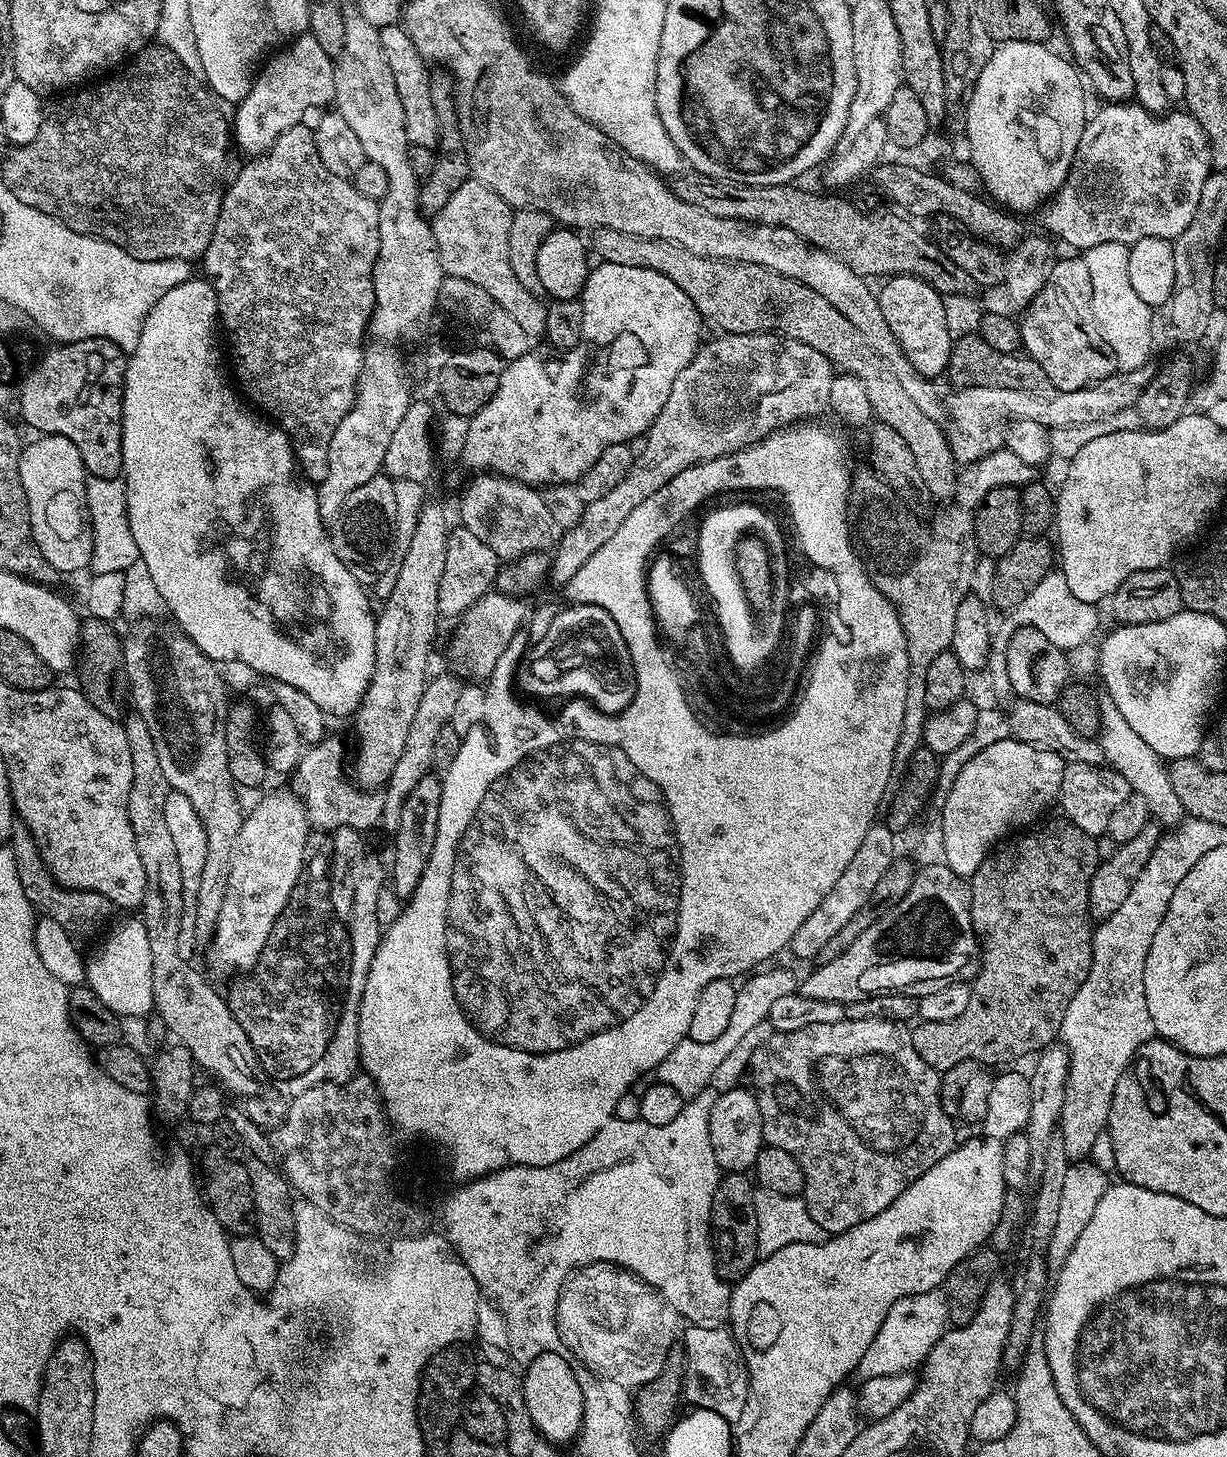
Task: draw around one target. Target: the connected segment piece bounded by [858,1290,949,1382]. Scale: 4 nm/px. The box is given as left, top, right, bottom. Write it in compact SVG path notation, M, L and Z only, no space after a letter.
M937 1290L898 1298L898 1302L894 1302L894 1306L890 1306L890 1314L886 1314L874 1342L870 1342L870 1350L866 1350L866 1354L862 1358L858 1376L861 1376L861 1381L870 1382L874 1378L886 1378L892 1374L902 1374L919 1369L948 1327L948 1300L944 1297L943 1291Z

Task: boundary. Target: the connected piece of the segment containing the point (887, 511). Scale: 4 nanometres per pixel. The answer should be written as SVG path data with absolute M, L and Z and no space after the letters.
M1007 450L992 452L986 458L974 461L959 473L954 502L933 518L932 529L920 525L921 517L905 507L871 467L864 466L857 476L855 473L851 477L848 506L854 521L855 543L862 553L864 568L872 584L896 607L906 634L908 685L904 730L900 733L899 745L905 757L922 747L924 739L924 721L929 715L924 704L926 666L930 666L938 654L951 649L958 606L973 591L972 575L976 572L978 557L976 512L980 509L980 501L995 488L1033 483L1037 479L1036 472L1033 465L1022 462L1018 454Z

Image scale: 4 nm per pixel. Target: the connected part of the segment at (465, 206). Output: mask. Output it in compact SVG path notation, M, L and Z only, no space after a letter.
M469 178L462 182L434 216L431 221L432 236L436 240L438 258L445 277L453 276L476 283L495 307L506 310L506 314L510 314L510 318L514 318L514 322L526 330L529 341L536 342L547 330L548 309L537 293L526 290L526 286L514 278L508 253L512 214L513 209L502 198L498 198L490 186Z

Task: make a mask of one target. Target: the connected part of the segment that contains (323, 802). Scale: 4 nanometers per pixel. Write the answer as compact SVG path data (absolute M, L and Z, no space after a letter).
M328 734L317 744L311 745L300 756L296 765L294 779L296 792L306 805L308 818L317 831L333 832L339 828L368 829L381 823L383 804L381 795L346 781L344 766L346 764L346 746L343 740Z

